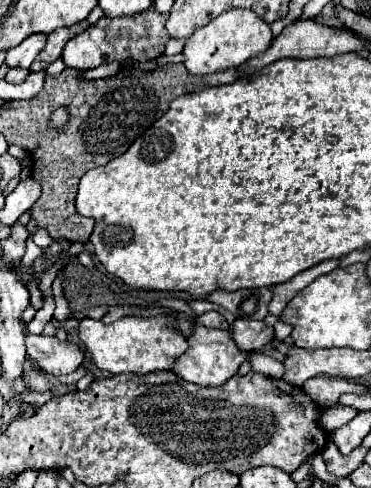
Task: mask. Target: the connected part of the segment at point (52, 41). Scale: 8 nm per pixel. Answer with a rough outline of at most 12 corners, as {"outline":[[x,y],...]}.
{"outline":[[87,20],[59,28],[47,38],[47,46],[31,64],[35,72],[45,70],[61,58],[63,46],[83,32]]}

